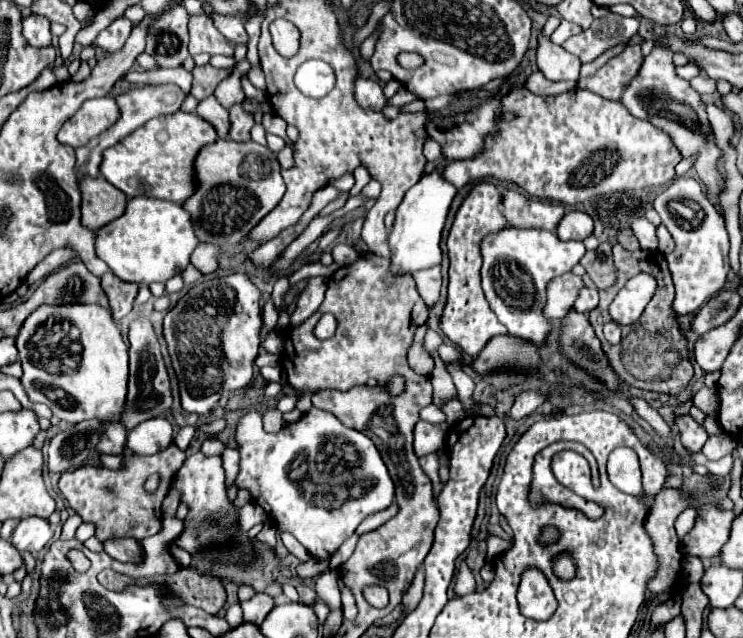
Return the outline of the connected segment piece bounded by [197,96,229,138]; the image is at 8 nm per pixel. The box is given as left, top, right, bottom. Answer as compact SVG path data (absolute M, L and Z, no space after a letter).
M209 96L209 98L201 100L199 106L197 106L197 114L199 114L203 120L207 120L207 122L211 122L211 124L215 126L219 138L227 138L227 130L229 130L229 120L227 120L227 118L229 118L229 114L227 114L227 110L217 102L215 96Z

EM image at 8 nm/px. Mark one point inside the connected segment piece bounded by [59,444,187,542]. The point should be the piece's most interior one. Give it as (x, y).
(114, 500)

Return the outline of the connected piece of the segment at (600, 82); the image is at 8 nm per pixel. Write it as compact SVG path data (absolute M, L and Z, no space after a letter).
M631 42L621 54L611 58L595 76L583 78L577 86L593 90L595 94L601 94L607 100L621 100L623 92L637 76L641 64L643 64L641 46L639 42Z

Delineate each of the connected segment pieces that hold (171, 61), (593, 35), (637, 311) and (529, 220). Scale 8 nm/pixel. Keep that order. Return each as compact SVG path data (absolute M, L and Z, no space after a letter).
M177 6L175 10L157 18L149 28L145 52L151 54L161 68L177 68L189 56L187 22L187 10L183 6Z
M609 12L609 16L595 20L591 28L583 30L577 36L571 36L563 46L583 64L587 64L599 58L605 50L617 44L627 44L637 32L639 32L639 18L625 18Z
M641 273L628 280L611 302L611 318L617 324L635 324L657 289L654 277Z
M505 190L503 214L513 228L543 228L555 232L565 208L563 204L541 202L515 190Z

